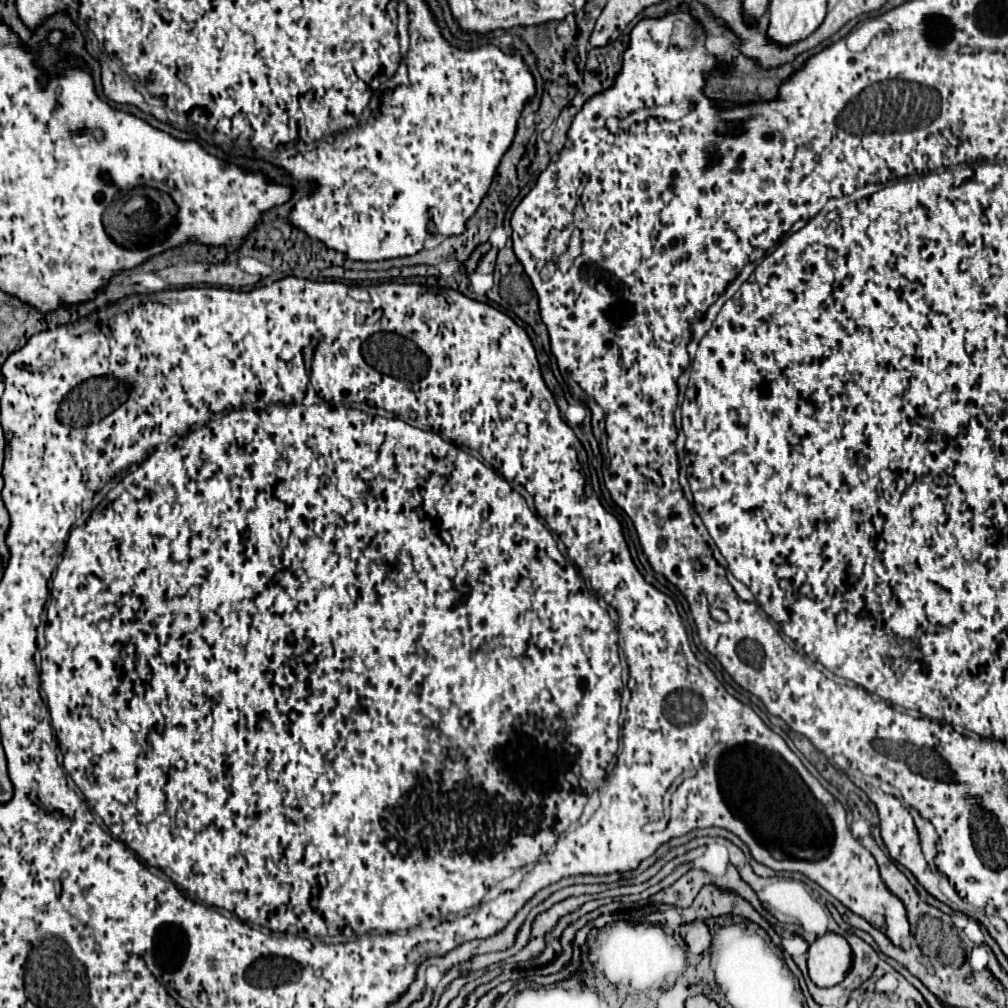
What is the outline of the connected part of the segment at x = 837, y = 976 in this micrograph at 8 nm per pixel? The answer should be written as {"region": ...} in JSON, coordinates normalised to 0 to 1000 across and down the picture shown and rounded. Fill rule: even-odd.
{"region":[[[819,926],[802,941],[802,965],[812,979],[835,975],[845,957],[845,941],[835,928]]]}

